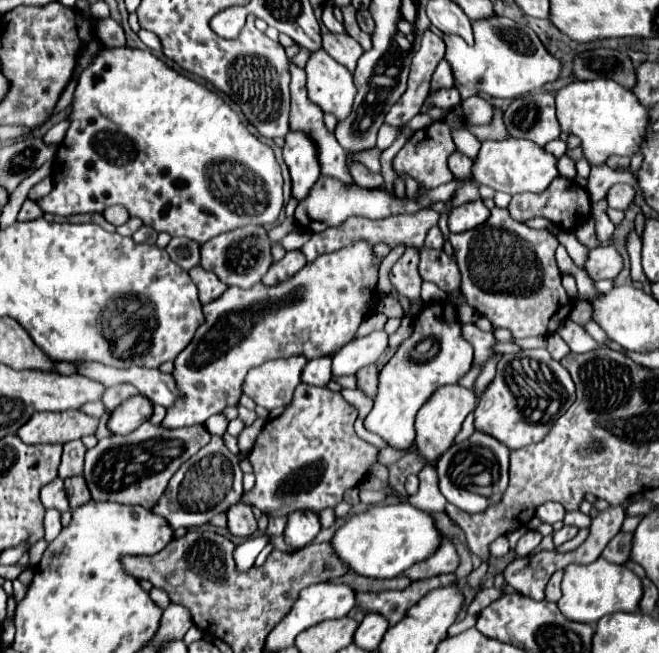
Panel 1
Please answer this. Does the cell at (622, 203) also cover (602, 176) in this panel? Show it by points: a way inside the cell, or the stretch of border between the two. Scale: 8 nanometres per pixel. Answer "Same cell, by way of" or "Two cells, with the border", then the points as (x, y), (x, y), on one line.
Two cells, with the border (606, 198), (607, 191), (617, 183), (631, 184), (633, 186)

